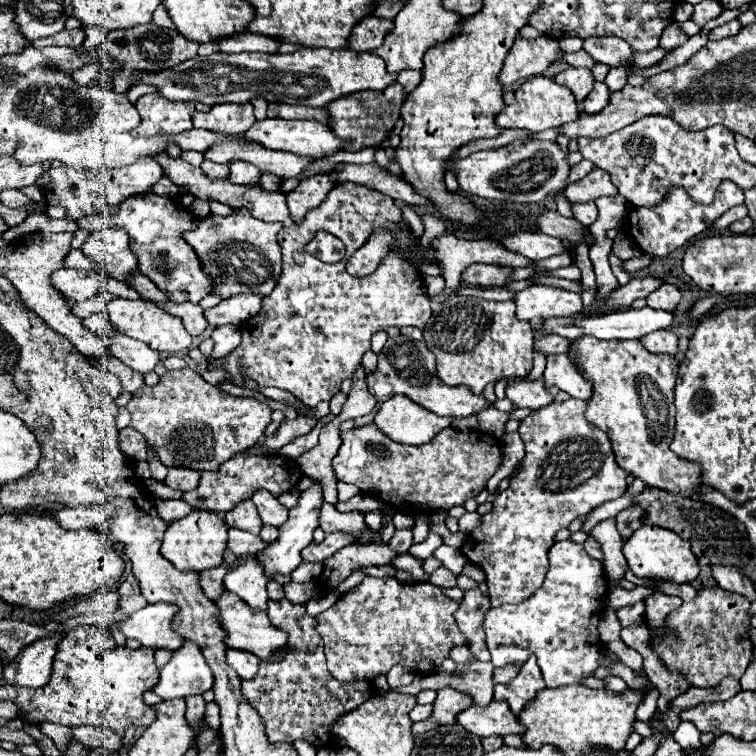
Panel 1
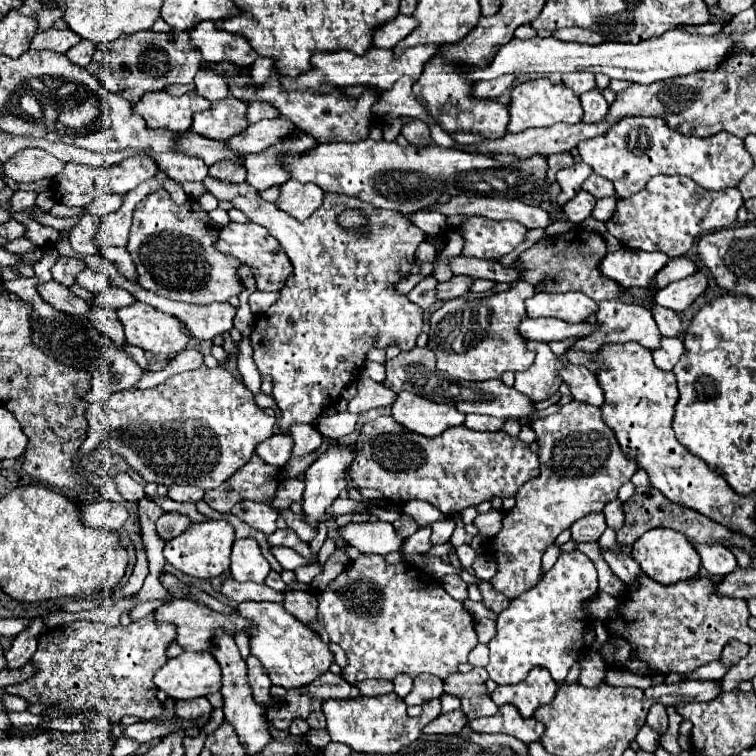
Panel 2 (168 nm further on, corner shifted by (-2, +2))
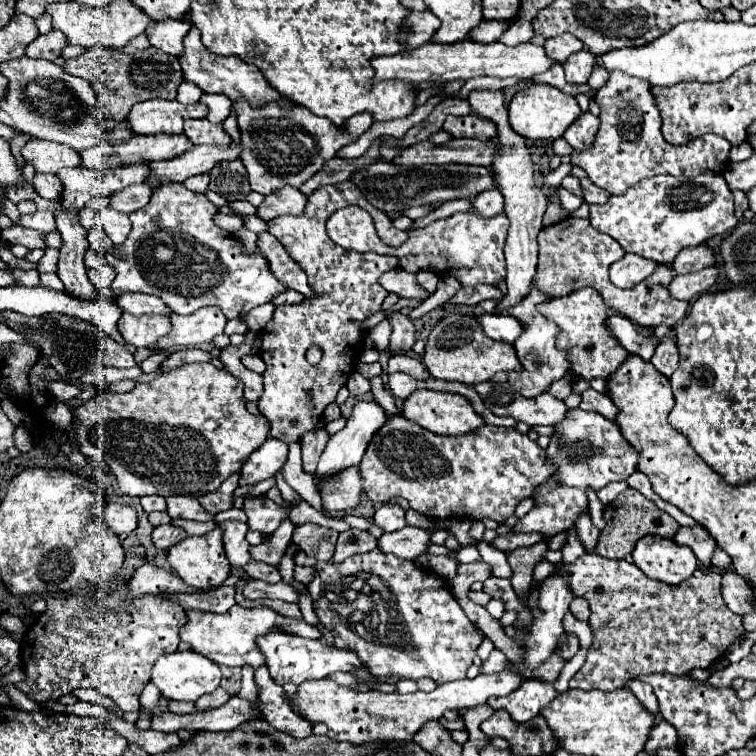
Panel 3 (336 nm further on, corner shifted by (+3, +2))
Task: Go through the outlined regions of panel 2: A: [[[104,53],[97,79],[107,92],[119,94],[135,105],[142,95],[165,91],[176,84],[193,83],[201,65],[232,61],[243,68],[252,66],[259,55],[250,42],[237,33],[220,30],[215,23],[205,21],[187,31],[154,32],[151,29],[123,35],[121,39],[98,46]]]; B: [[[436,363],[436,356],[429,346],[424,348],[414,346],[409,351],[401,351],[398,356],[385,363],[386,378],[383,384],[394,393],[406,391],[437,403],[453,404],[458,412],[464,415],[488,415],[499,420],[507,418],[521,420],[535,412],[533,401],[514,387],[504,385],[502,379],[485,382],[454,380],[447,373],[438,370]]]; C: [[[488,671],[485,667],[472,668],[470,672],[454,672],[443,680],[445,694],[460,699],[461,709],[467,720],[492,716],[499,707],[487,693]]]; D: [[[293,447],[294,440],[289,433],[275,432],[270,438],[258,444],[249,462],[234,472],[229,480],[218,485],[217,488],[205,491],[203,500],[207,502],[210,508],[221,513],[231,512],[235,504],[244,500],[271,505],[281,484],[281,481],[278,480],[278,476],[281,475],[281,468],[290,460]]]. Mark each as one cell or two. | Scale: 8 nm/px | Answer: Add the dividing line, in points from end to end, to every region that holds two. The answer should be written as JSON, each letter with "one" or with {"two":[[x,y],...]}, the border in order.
{"A":{"two":[[188,32],[190,43],[198,51],[204,63]]},"B":"one","C":"one","D":{"two":[[254,453],[266,462],[280,468]]}}

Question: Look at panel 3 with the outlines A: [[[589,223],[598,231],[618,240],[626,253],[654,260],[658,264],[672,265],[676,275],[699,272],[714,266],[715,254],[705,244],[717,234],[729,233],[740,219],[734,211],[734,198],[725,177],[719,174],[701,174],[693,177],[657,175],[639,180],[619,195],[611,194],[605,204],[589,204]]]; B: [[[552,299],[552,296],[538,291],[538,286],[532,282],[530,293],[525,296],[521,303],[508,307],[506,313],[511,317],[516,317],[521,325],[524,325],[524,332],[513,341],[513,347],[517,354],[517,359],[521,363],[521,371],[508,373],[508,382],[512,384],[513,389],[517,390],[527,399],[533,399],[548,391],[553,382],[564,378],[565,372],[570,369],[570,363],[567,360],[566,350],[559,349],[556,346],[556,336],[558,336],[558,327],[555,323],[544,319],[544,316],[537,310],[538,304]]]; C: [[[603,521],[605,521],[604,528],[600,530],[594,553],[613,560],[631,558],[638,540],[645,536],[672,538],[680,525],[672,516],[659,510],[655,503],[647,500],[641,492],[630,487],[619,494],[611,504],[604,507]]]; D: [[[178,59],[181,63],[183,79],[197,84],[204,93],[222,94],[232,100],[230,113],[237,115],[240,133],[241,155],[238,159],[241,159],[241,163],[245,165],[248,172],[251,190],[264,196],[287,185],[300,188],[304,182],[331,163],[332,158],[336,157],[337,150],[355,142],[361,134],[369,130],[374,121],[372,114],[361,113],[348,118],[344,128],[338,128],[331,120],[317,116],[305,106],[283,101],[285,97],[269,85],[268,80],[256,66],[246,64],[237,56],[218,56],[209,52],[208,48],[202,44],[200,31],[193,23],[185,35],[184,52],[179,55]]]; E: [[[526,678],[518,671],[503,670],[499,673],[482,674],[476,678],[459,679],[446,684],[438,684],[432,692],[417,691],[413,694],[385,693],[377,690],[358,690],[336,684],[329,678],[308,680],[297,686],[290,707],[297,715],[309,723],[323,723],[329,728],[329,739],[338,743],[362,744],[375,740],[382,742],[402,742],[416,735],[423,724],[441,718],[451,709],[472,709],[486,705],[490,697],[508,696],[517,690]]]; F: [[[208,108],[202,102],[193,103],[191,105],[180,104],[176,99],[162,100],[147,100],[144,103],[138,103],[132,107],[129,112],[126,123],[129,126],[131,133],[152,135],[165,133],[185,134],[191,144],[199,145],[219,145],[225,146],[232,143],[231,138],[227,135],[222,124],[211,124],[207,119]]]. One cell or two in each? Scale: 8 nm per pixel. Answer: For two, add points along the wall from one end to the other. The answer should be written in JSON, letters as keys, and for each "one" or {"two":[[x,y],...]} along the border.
{"A":{"two":[[704,243],[685,247],[674,258],[672,264]]},"B":"one","C":"one","D":{"two":[[283,101],[267,102],[261,106],[254,106],[244,99],[232,102]]},"E":"one","F":{"two":[[205,119],[188,118],[183,123],[182,133]]}}

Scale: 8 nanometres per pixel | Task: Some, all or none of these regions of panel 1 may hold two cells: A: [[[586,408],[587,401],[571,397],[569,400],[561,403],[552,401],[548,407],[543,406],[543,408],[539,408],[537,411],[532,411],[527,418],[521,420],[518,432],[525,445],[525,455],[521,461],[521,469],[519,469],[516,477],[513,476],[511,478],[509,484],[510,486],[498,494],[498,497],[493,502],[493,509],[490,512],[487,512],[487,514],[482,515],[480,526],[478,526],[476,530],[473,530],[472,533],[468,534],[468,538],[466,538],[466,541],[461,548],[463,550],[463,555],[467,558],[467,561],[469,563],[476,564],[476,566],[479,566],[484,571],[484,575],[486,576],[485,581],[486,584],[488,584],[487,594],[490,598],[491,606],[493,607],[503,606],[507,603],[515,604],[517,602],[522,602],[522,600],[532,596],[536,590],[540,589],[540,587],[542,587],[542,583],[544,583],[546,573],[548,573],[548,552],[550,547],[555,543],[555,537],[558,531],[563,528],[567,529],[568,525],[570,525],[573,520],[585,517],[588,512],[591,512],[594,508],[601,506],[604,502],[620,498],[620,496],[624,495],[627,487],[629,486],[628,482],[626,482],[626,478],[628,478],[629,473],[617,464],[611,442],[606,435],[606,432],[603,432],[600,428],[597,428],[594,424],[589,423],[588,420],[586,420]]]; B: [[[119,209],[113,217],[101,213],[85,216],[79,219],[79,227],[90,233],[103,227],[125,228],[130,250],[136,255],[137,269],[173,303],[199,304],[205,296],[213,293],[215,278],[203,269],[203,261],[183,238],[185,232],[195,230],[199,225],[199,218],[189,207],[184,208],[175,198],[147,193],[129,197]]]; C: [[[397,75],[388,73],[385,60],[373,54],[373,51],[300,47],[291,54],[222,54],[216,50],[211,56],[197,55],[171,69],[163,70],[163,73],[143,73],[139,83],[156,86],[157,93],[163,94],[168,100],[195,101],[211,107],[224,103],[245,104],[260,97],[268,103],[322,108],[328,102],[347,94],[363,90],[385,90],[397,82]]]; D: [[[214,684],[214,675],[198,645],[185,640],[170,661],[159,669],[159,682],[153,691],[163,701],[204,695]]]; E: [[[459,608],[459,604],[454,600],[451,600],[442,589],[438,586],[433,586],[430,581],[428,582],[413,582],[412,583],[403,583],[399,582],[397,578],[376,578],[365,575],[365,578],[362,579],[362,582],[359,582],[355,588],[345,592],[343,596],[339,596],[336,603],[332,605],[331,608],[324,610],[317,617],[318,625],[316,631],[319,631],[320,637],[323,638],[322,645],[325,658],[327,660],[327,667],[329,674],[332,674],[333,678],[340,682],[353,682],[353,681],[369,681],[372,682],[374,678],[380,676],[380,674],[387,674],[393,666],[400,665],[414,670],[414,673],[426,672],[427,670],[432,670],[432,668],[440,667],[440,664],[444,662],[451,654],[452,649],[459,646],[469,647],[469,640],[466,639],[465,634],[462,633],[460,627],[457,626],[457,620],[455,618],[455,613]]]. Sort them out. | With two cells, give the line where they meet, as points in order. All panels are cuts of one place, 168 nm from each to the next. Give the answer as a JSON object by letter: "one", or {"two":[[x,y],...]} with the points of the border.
{"A":"one","B":"one","C":"one","D":"one","E":"one"}

